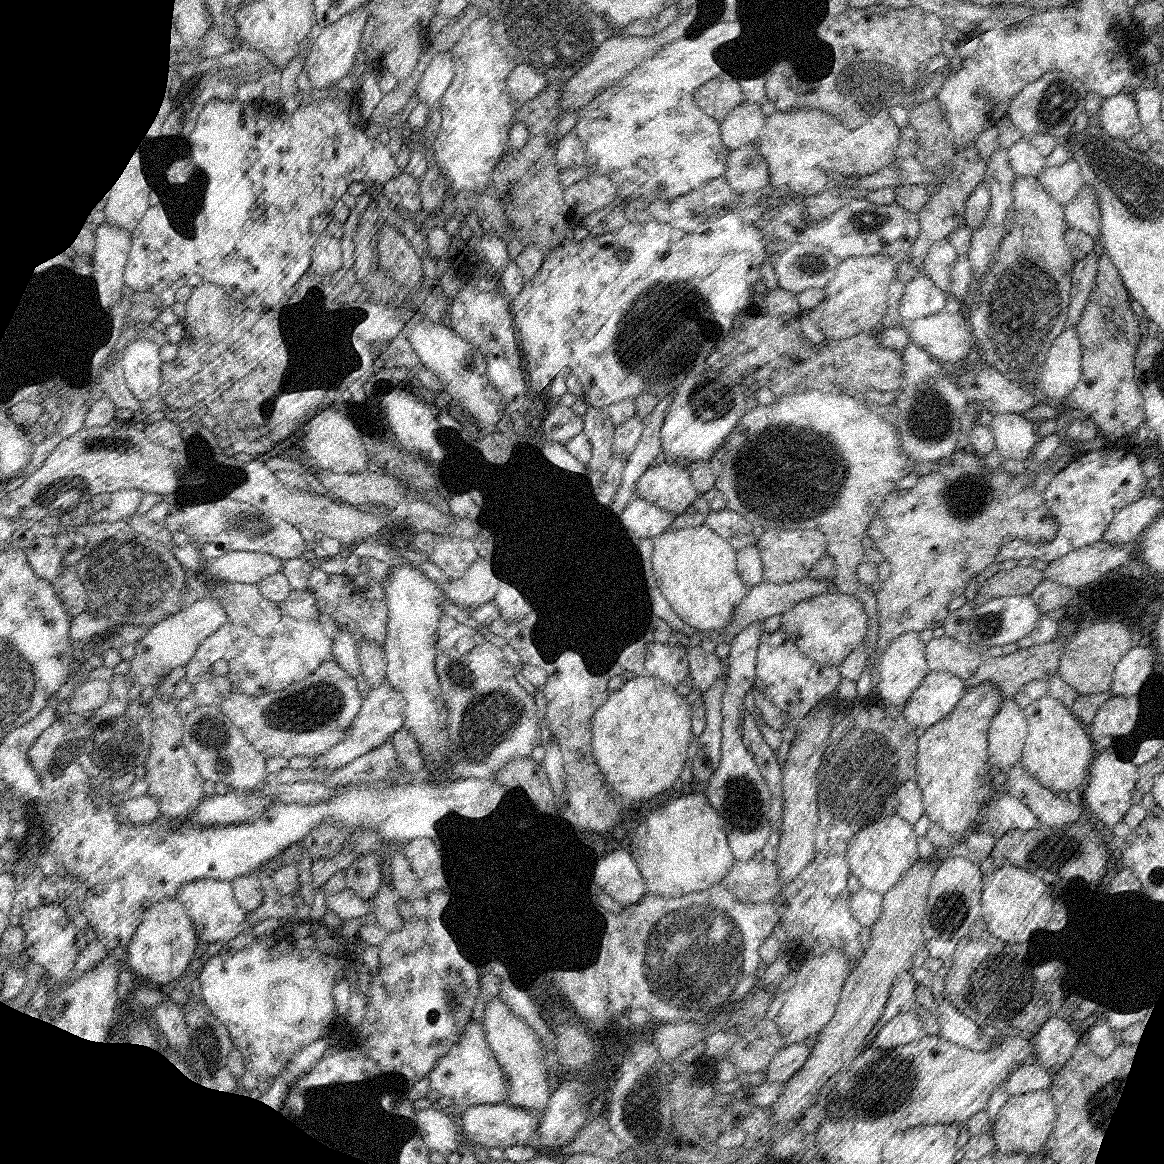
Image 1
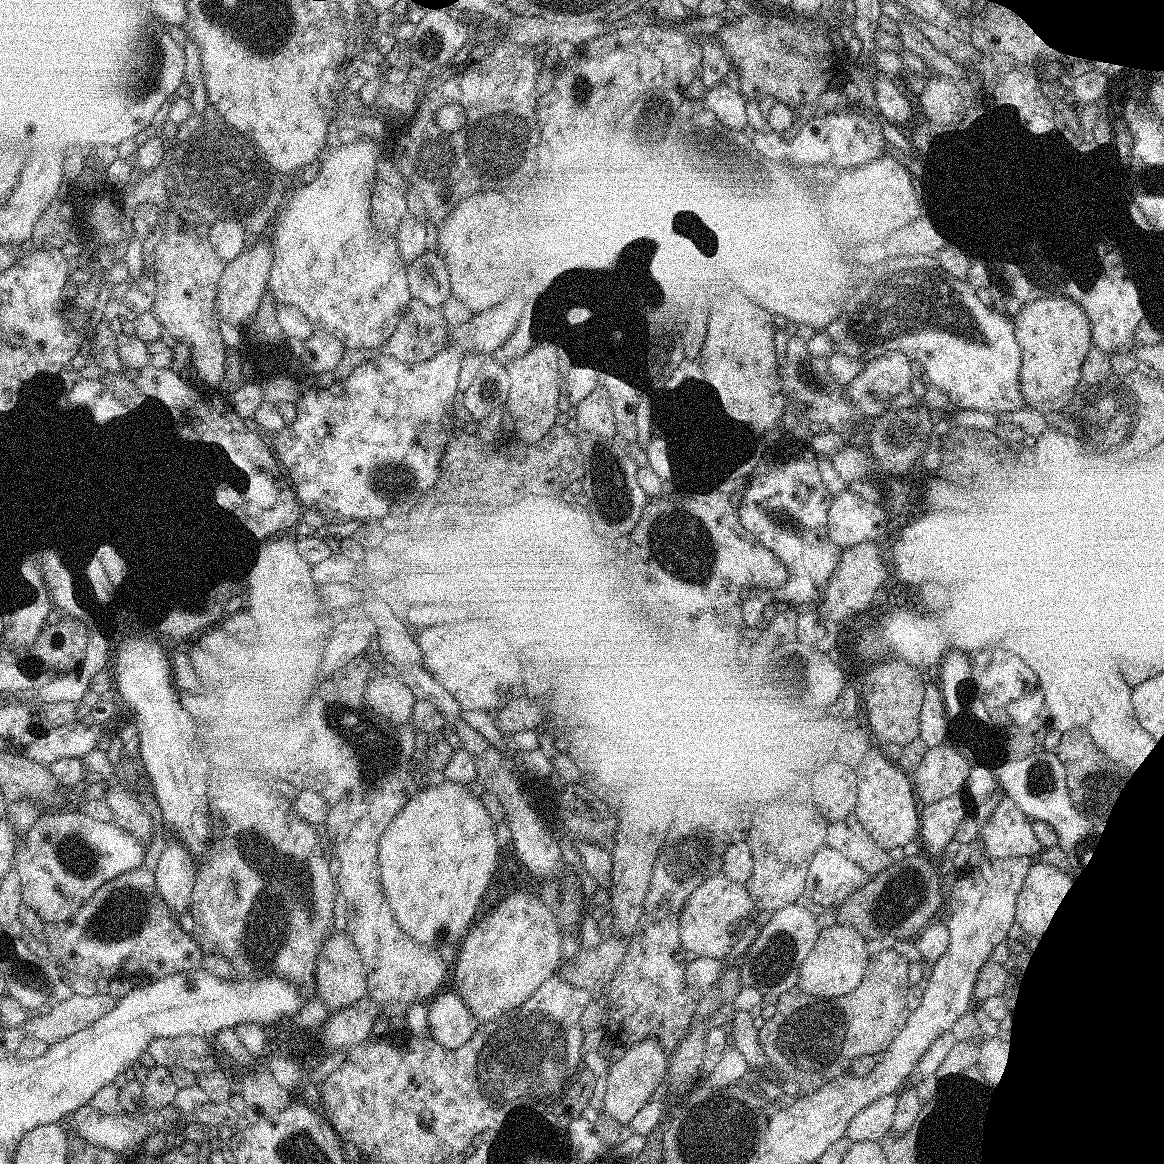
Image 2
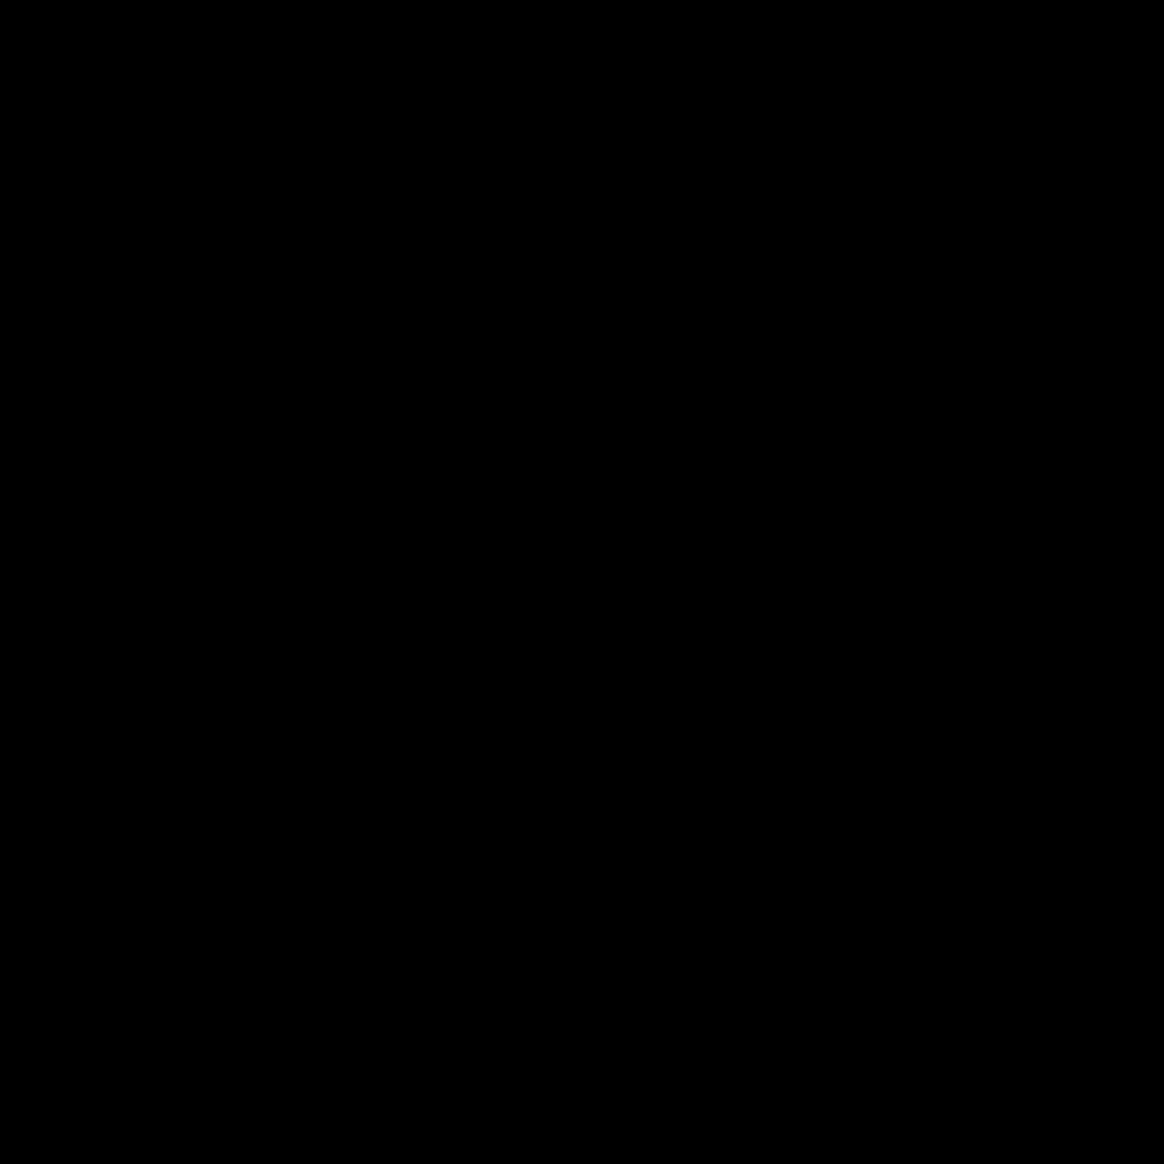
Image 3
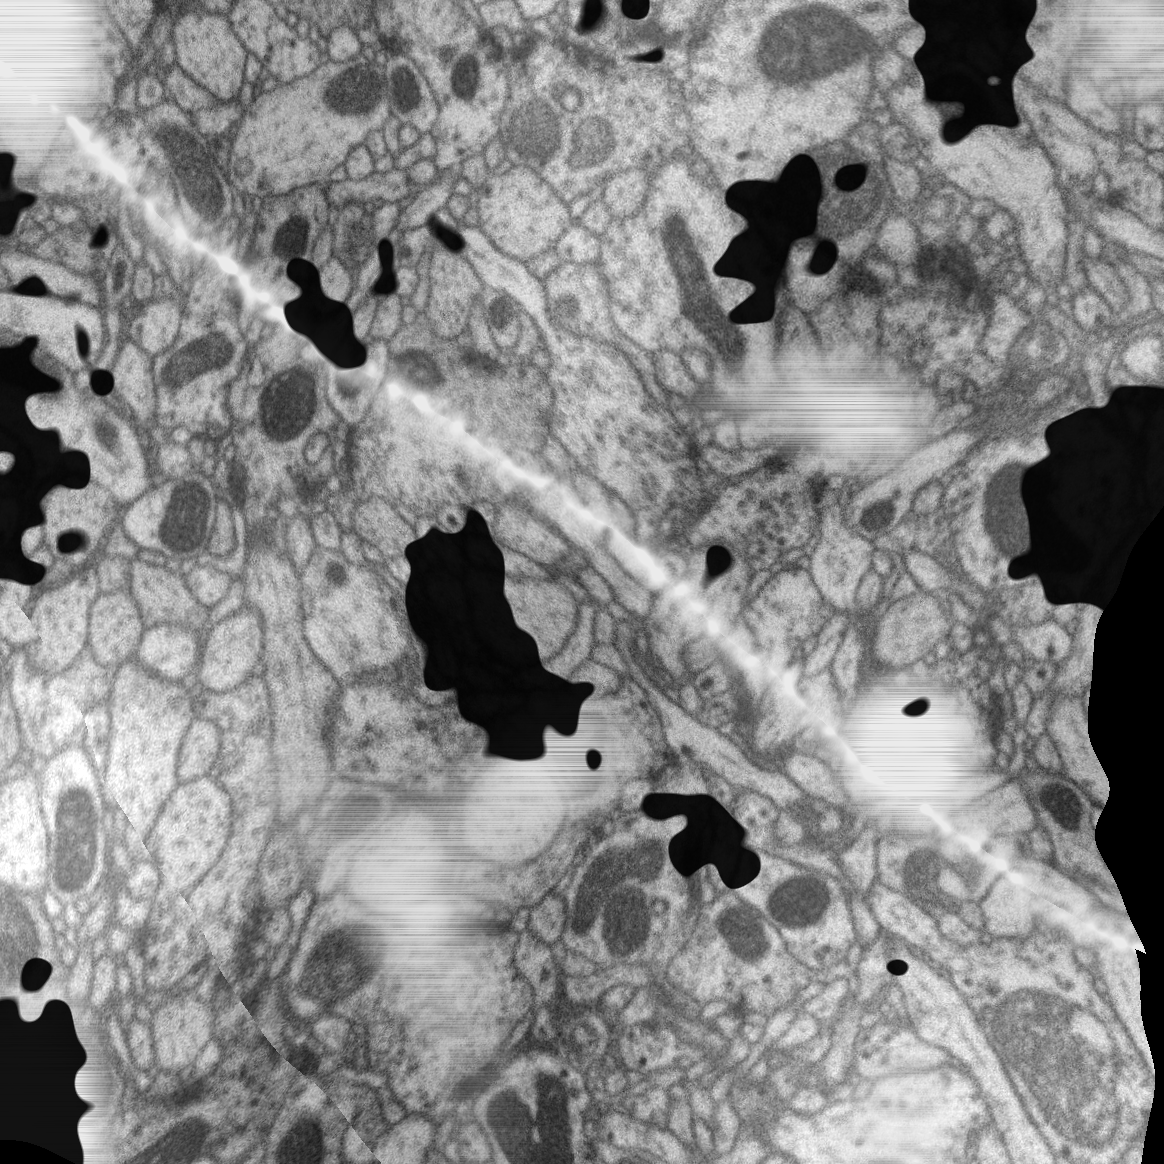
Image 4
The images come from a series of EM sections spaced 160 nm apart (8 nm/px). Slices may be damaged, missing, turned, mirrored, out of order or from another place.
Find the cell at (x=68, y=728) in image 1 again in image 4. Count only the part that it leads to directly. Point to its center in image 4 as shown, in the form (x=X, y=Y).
(x=883, y=1050)

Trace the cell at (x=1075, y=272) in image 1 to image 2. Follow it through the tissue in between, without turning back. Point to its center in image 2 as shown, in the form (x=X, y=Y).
(x=698, y=317)

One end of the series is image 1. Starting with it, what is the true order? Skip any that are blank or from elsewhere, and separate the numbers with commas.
1, 2, 4

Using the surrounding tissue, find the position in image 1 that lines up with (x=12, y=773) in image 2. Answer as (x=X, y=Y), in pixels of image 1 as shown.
(x=219, y=575)

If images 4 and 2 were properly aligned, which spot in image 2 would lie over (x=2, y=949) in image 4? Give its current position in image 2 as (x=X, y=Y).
(x=810, y=1043)

